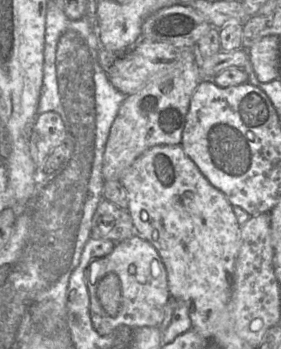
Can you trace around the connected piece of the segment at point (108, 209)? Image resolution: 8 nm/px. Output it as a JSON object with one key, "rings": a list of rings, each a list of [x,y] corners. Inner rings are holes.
{"rings":[[[102,199],[92,219],[91,237],[118,243],[133,234],[135,234],[134,225],[129,212]]]}

